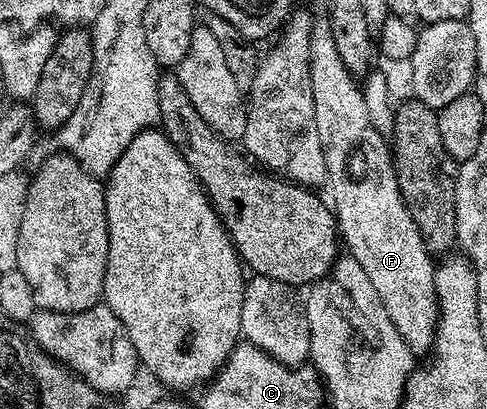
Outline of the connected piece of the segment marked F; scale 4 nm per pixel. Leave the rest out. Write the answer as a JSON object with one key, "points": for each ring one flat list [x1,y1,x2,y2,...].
{"points":[[326,16,315,17,310,28,310,79,312,104,316,108,316,133,320,135,320,148,330,190,329,201,338,219,341,241,349,256,364,268,365,275,372,280,380,301,384,303,384,308,388,308,388,316,392,316,392,324,396,324,396,332,404,336,404,344,408,344,414,355,422,356,425,350,427,353,433,347,434,333,438,327,438,298,434,283,436,262,420,236,420,228,416,228,416,220,412,220,402,199,398,173,394,171,391,143,387,135,374,127,363,87,359,79,350,73,344,60,340,60,340,52,336,52,336,40,330,31,330,19]]}

